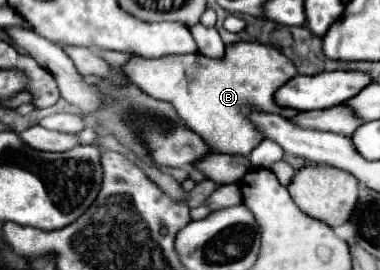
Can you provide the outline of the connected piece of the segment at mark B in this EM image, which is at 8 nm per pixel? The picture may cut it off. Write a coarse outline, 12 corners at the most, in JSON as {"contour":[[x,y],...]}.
{"contour":[[227,44],[123,74],[171,102],[213,152],[249,156],[255,110],[275,102],[297,68],[271,44]]}

